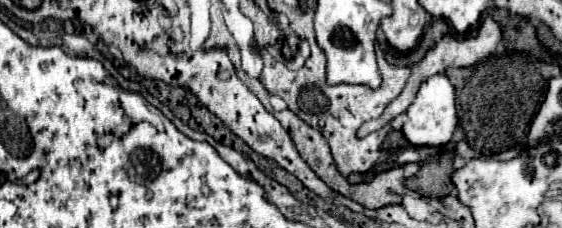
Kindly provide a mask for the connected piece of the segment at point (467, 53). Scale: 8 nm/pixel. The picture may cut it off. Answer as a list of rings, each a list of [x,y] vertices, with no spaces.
[[[491,16],[485,18],[485,22],[483,22],[481,28],[479,28],[479,34],[475,34],[475,36],[461,38],[461,36],[445,34],[445,36],[441,38],[441,42],[439,42],[435,48],[431,48],[419,64],[415,64],[415,68],[413,68],[413,72],[411,72],[411,76],[409,76],[409,80],[407,80],[407,84],[405,84],[401,96],[397,96],[397,100],[393,100],[393,102],[385,108],[385,112],[381,114],[381,118],[375,118],[375,120],[365,122],[365,124],[359,128],[357,138],[365,138],[367,134],[371,134],[371,132],[375,132],[375,130],[381,130],[381,128],[383,128],[385,124],[389,124],[393,118],[397,118],[399,114],[407,112],[409,104],[413,102],[413,98],[415,98],[415,94],[417,94],[417,90],[419,90],[419,86],[425,82],[427,76],[445,72],[445,68],[449,68],[449,66],[453,66],[453,68],[467,68],[467,66],[473,66],[473,64],[477,64],[479,60],[483,60],[485,56],[493,54],[493,52],[497,50],[497,44],[499,44],[499,42],[501,42],[501,28],[499,28],[499,24],[497,24]]]

